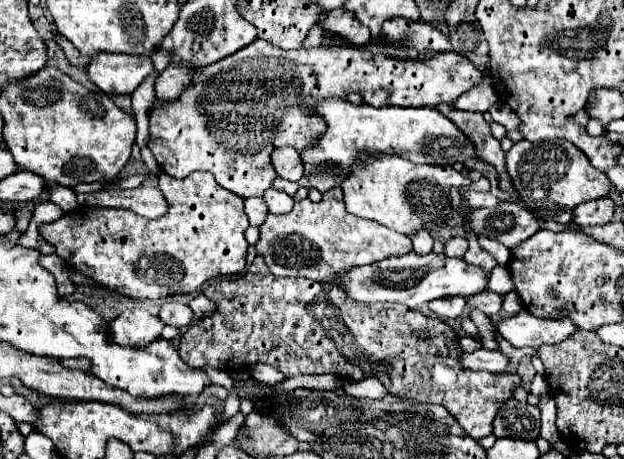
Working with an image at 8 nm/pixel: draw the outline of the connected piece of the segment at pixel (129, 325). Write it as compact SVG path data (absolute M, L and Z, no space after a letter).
M145 309L123 311L111 321L111 341L123 347L143 347L161 337L163 321Z

